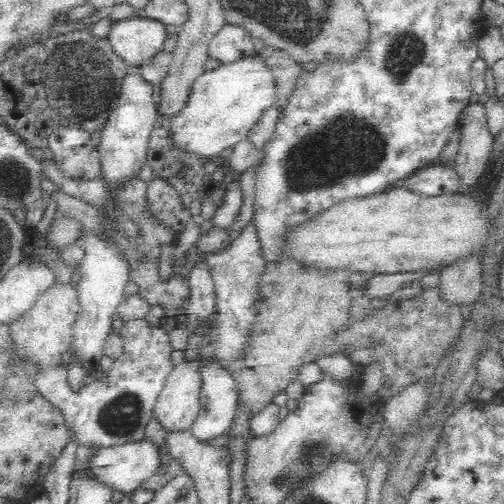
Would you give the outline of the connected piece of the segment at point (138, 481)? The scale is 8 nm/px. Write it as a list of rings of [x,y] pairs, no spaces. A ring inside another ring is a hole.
[[[144,435],[141,439],[134,442],[125,442],[124,444],[103,446],[98,449],[96,456],[90,462],[90,471],[99,482],[104,482],[124,494],[132,493],[140,488],[144,480],[152,478],[154,474],[159,473],[162,468],[162,458],[164,449],[154,441]]]

